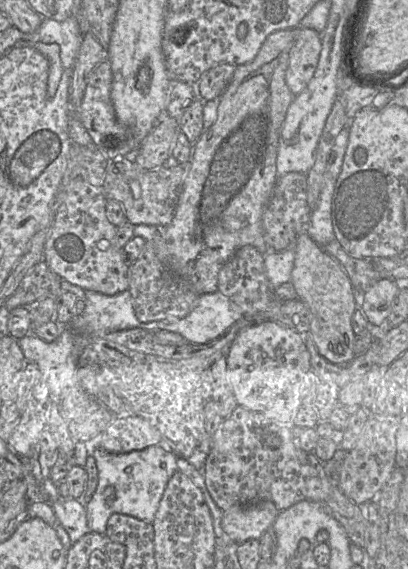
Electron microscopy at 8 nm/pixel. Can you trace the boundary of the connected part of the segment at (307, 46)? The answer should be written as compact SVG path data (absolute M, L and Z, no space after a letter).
M308 28L296 29L296 40L289 53L285 75L287 86L293 95L302 92L314 75L321 52L321 33Z

